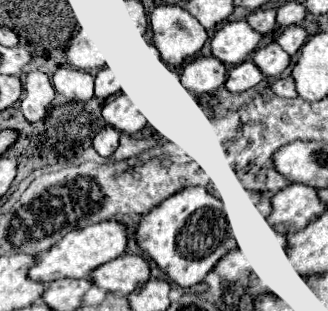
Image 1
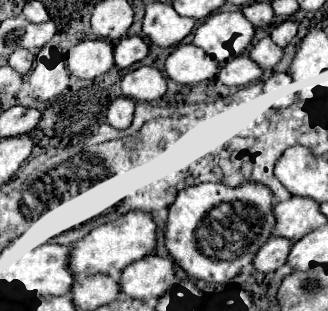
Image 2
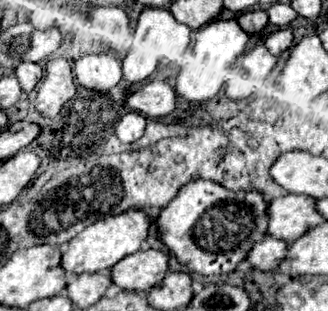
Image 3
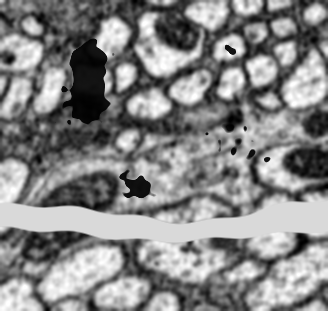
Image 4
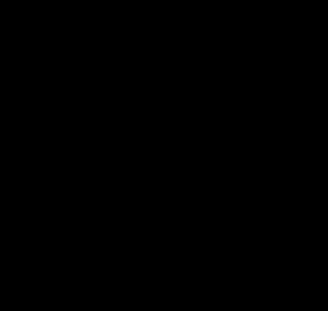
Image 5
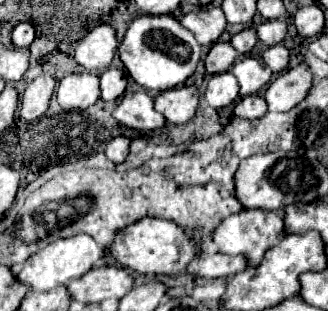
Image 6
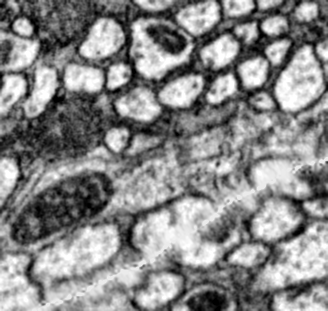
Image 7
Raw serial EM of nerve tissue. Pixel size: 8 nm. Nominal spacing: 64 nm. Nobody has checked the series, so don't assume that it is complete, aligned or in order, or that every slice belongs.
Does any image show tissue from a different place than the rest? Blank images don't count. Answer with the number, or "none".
none

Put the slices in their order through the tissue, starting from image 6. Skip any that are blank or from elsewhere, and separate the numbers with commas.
6, 4, 7, 1, 3, 2

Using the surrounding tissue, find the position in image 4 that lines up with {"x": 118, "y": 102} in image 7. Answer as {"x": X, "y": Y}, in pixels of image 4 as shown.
{"x": 129, "y": 99}

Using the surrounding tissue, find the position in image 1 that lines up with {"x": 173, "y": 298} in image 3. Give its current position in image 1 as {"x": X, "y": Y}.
{"x": 157, "y": 302}

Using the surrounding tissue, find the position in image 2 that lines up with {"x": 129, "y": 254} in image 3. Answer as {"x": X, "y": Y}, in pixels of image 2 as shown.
{"x": 130, "y": 263}

